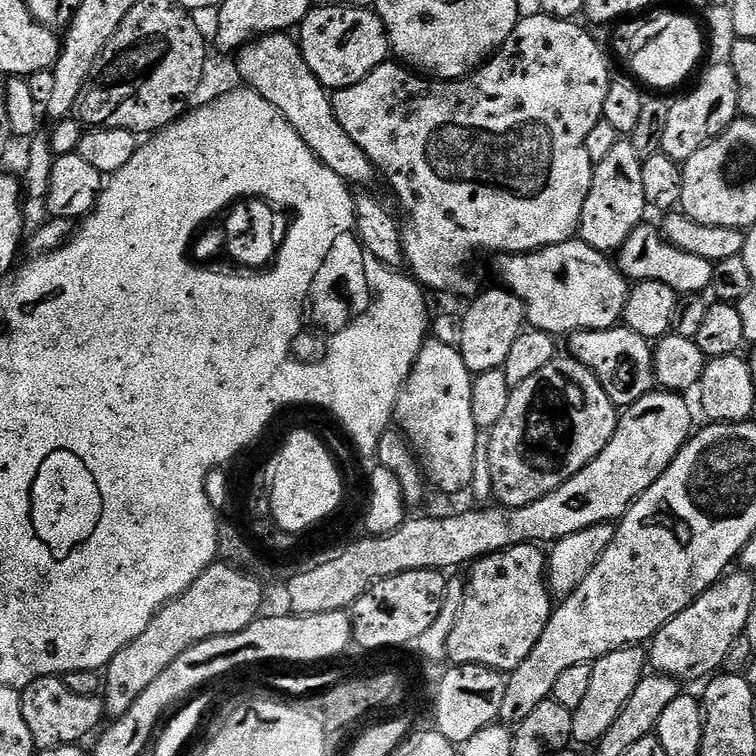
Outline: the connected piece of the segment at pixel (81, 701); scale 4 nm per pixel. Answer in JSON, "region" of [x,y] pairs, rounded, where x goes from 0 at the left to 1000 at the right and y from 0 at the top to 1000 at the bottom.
{"region":[[[57,894],[36,905],[26,915],[26,933],[44,985],[54,996],[67,989],[104,985],[111,981],[106,979],[114,978],[122,967],[126,970],[134,962],[132,951],[139,951],[140,947],[132,921],[107,923],[103,918],[97,918],[77,894]]]}

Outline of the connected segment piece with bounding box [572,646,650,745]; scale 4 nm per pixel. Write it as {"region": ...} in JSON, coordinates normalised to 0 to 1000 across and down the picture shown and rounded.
{"region":[[[847,854],[819,857],[783,878],[780,913],[775,917],[770,934],[759,938],[757,944],[757,979],[761,983],[787,985],[804,970],[807,960],[812,960],[823,944],[833,918],[839,918],[844,902],[852,898],[858,878],[853,858]]]}

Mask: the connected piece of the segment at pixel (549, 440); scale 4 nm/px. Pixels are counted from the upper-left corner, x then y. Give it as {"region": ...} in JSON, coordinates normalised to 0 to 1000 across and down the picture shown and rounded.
{"region":[[[755,474],[730,476],[728,484],[717,484],[706,500],[696,500],[690,511],[679,513],[664,558],[648,567],[643,622],[651,634],[649,652],[669,672],[712,664],[712,659],[735,651],[755,630],[786,611],[786,606],[802,595],[807,579],[812,579],[816,560],[817,541],[782,489]]]}

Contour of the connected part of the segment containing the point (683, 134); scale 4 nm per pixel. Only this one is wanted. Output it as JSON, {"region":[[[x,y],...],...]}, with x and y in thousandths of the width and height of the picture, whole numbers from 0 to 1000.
{"region":[[[967,83],[942,85],[934,90],[930,91],[931,102],[922,108],[917,122],[910,122],[885,136],[873,201],[896,214],[918,209],[923,198],[929,198],[942,185],[950,184],[980,152],[979,115]]]}

